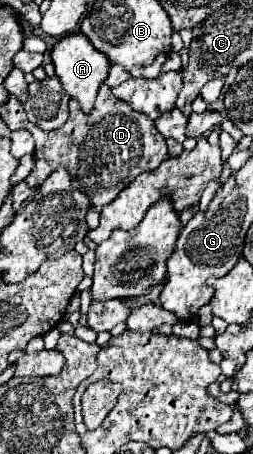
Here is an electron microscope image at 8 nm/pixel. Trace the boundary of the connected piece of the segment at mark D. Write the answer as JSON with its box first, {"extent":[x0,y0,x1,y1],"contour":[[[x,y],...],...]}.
{"extent":[27,84,167,210],"contour":[[[105,84],[101,86],[95,108],[89,114],[81,112],[77,100],[69,102],[69,112],[71,116],[65,126],[53,132],[43,132],[29,122],[27,130],[35,138],[35,166],[27,178],[29,186],[43,184],[43,180],[61,166],[77,166],[77,178],[87,172],[87,196],[91,198],[91,206],[101,210],[113,202],[117,194],[139,174],[145,170],[155,170],[167,158],[165,138],[161,138],[161,134],[153,128],[153,120],[115,98],[111,88]]]}

